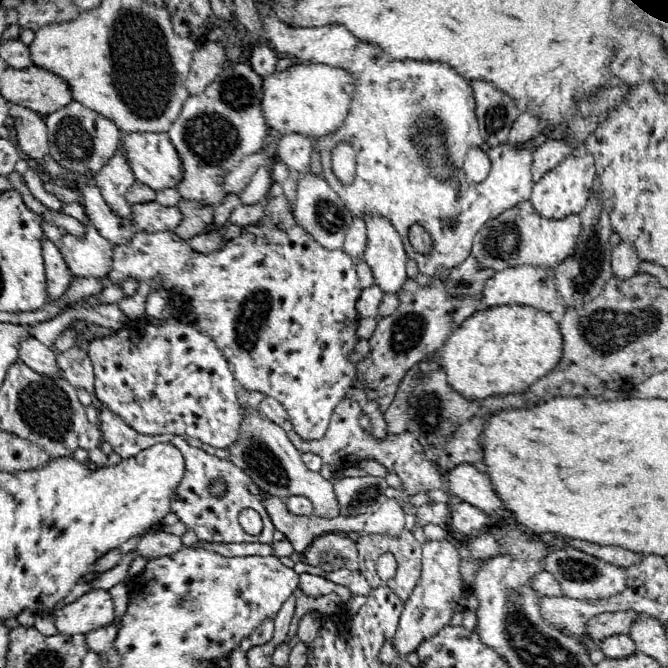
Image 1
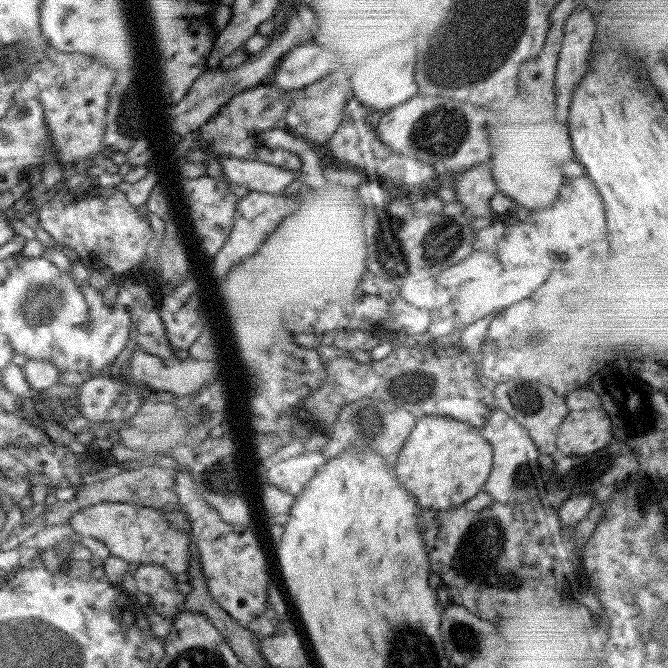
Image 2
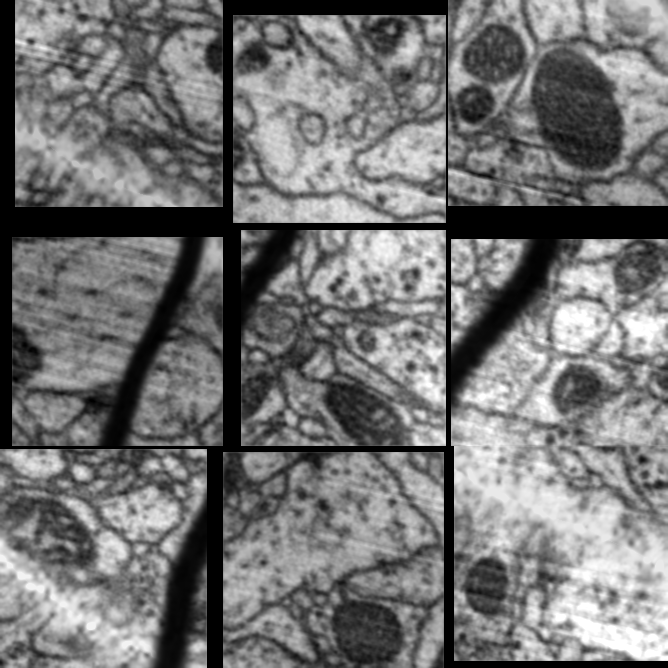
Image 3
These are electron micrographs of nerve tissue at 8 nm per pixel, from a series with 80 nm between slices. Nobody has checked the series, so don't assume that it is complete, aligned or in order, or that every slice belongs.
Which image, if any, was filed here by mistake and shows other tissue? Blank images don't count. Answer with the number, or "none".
none

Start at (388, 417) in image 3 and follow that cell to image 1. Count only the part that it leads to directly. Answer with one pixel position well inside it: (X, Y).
(266, 456)

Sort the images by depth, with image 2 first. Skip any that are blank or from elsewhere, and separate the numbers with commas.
2, 3, 1

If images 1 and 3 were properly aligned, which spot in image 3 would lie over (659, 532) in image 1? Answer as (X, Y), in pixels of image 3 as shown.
(20, 255)

